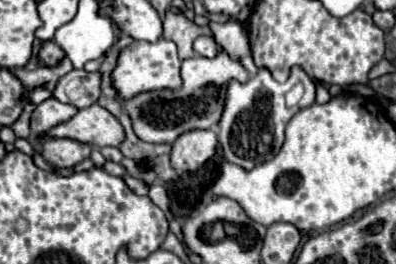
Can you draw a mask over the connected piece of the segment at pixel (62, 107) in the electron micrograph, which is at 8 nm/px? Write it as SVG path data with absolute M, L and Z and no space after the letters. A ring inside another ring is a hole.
M47 99L41 105L35 107L33 115L31 115L31 131L33 133L45 133L51 127L71 119L77 113L77 107L69 105L69 103L61 103L57 99Z

